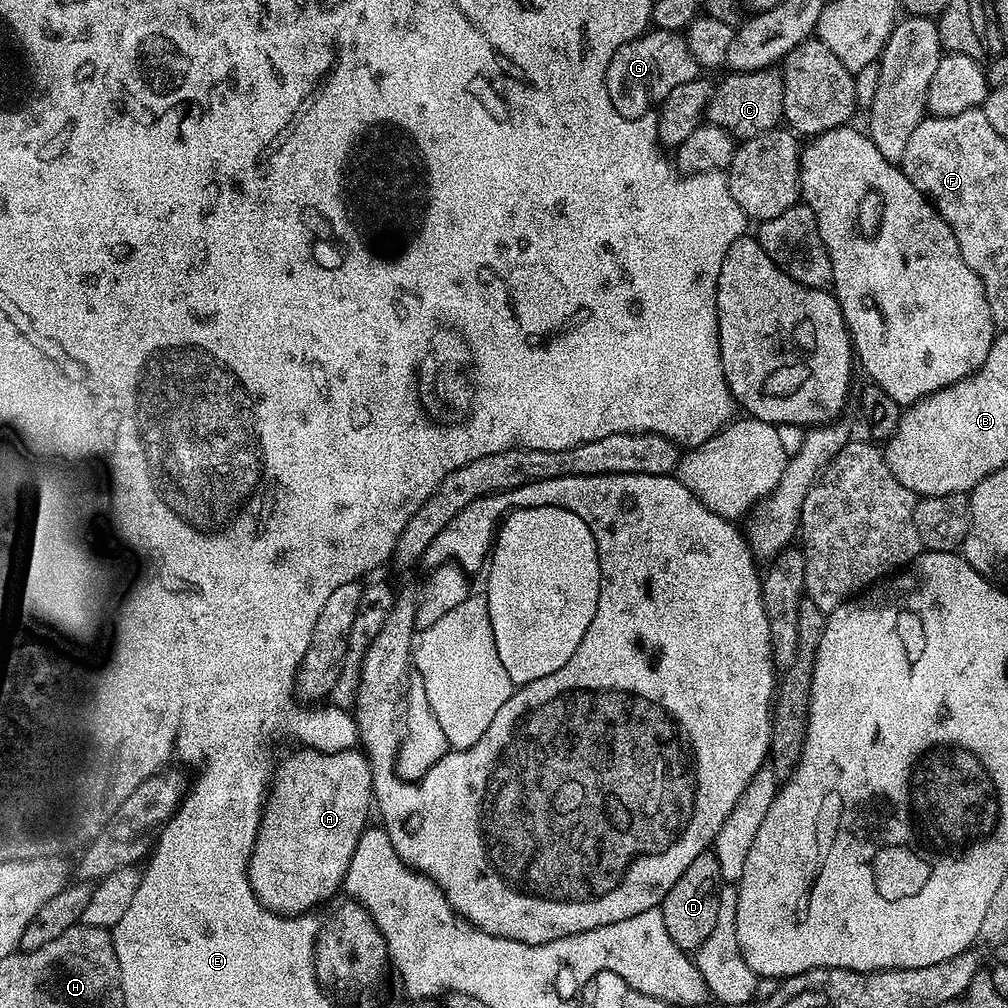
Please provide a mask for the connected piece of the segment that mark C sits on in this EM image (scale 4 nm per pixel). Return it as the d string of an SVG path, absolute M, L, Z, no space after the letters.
M775 67L757 72L728 74L721 84L715 85L712 101L708 103L706 120L724 128L737 141L750 140L756 135L779 129L784 120L784 78Z

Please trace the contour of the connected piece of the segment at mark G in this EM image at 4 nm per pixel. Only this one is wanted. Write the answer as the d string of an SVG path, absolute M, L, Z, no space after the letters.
M661 28L645 31L644 35L622 46L614 54L610 66L606 70L606 90L610 94L610 102L618 114L622 114L627 120L638 120L649 115L648 112L659 105L674 90L674 86L682 86L682 82L690 82L697 79L698 65L696 59L690 54L690 46L687 39L679 32L667 32Z

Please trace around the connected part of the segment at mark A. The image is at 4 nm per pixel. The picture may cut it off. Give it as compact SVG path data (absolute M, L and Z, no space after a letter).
M299 750L284 764L284 773L275 777L274 783L268 793L268 803L264 809L264 817L260 822L260 833L256 839L256 848L252 851L251 862L248 864L248 881L258 898L258 902L266 910L270 910L276 916L285 918L290 916L303 916L311 913L318 904L324 904L337 891L343 889L344 879L350 866L350 858L354 858L354 850L360 841L360 835L364 833L369 823L368 811L373 811L374 797L372 795L372 771L368 765L369 757L360 750L346 752L313 752L311 750Z

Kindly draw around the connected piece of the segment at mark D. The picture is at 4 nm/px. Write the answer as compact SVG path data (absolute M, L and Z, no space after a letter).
M709 850L694 858L686 870L682 870L682 878L670 886L666 898L659 906L662 918L666 922L666 934L674 938L674 942L683 952L692 954L710 938L710 930L714 930L714 922L718 922L718 902L720 889L725 883L718 870L718 858L715 851Z

